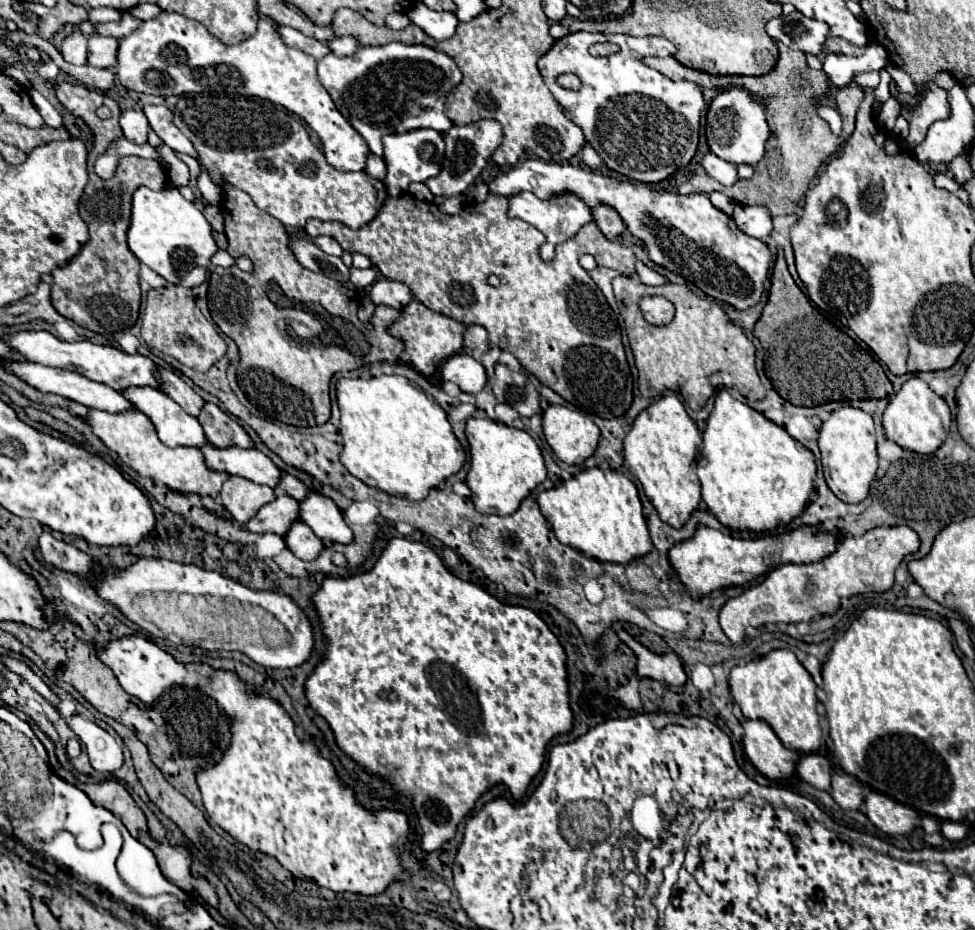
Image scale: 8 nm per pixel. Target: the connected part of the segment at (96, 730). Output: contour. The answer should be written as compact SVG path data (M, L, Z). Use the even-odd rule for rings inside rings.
M81 714L63 716L67 726L73 730L73 734L79 738L81 744L85 744L89 762L99 772L115 772L123 764L123 754L117 742L107 734L103 728L99 728L95 722L85 720Z

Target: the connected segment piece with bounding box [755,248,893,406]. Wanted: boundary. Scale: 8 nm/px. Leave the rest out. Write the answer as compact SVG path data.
M777 248L769 300L755 324L755 336L765 350L767 378L771 378L777 394L795 406L819 406L833 400L853 402L893 394L893 384L873 352L841 332L809 304L807 296L791 278L781 248Z

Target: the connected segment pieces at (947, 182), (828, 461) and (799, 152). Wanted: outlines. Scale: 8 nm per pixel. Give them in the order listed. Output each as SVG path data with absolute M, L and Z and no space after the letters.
M943 172L935 174L935 186L937 188L945 188L949 192L957 192L957 188L959 188L959 184L953 178L953 174L943 174Z
M841 406L831 412L829 420L825 420L819 428L819 452L821 452L821 468L825 474L825 482L831 492L843 500L857 504L867 498L871 480L877 472L877 448L875 448L875 426L873 418L853 406Z
M777 42L777 46L779 46L777 66L765 76L711 76L711 74L679 64L673 56L669 58L651 56L651 58L645 58L643 62L671 80L691 80L703 88L715 88L715 90L725 90L727 86L743 86L753 96L767 100L767 108L773 114L773 134L767 142L767 152L763 160L755 166L753 178L739 180L733 186L723 186L723 194L729 196L737 204L767 206L767 210L771 210L773 216L783 216L783 214L797 212L797 204L801 196L807 192L807 186L811 184L813 176L817 174L819 164L823 164L829 156L833 156L841 148L841 144L851 136L853 126L855 126L855 114L864 99L864 92L855 83L837 92L835 104L843 118L843 132L841 132L841 138L835 136L829 130L827 122L815 114L815 106L813 106L813 102L819 96L829 94L827 76L823 74L823 70L811 70L805 62L803 52L791 50L783 42Z

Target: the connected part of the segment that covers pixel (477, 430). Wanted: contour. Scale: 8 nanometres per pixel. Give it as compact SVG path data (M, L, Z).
M469 418L465 436L471 452L471 466L465 484L471 490L475 508L483 514L513 514L521 500L547 478L545 460L535 440L525 432L487 418Z

